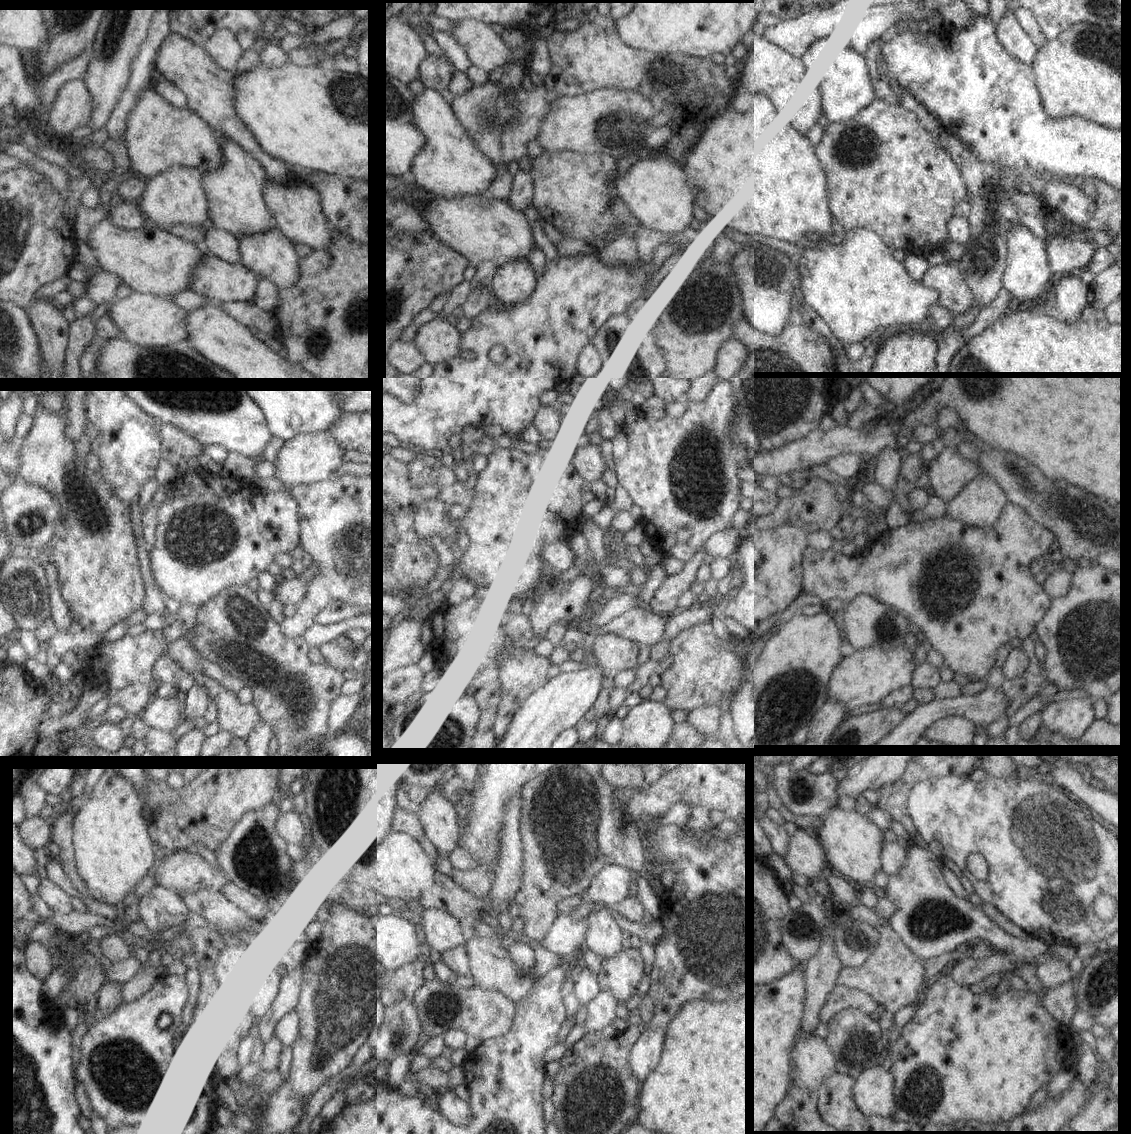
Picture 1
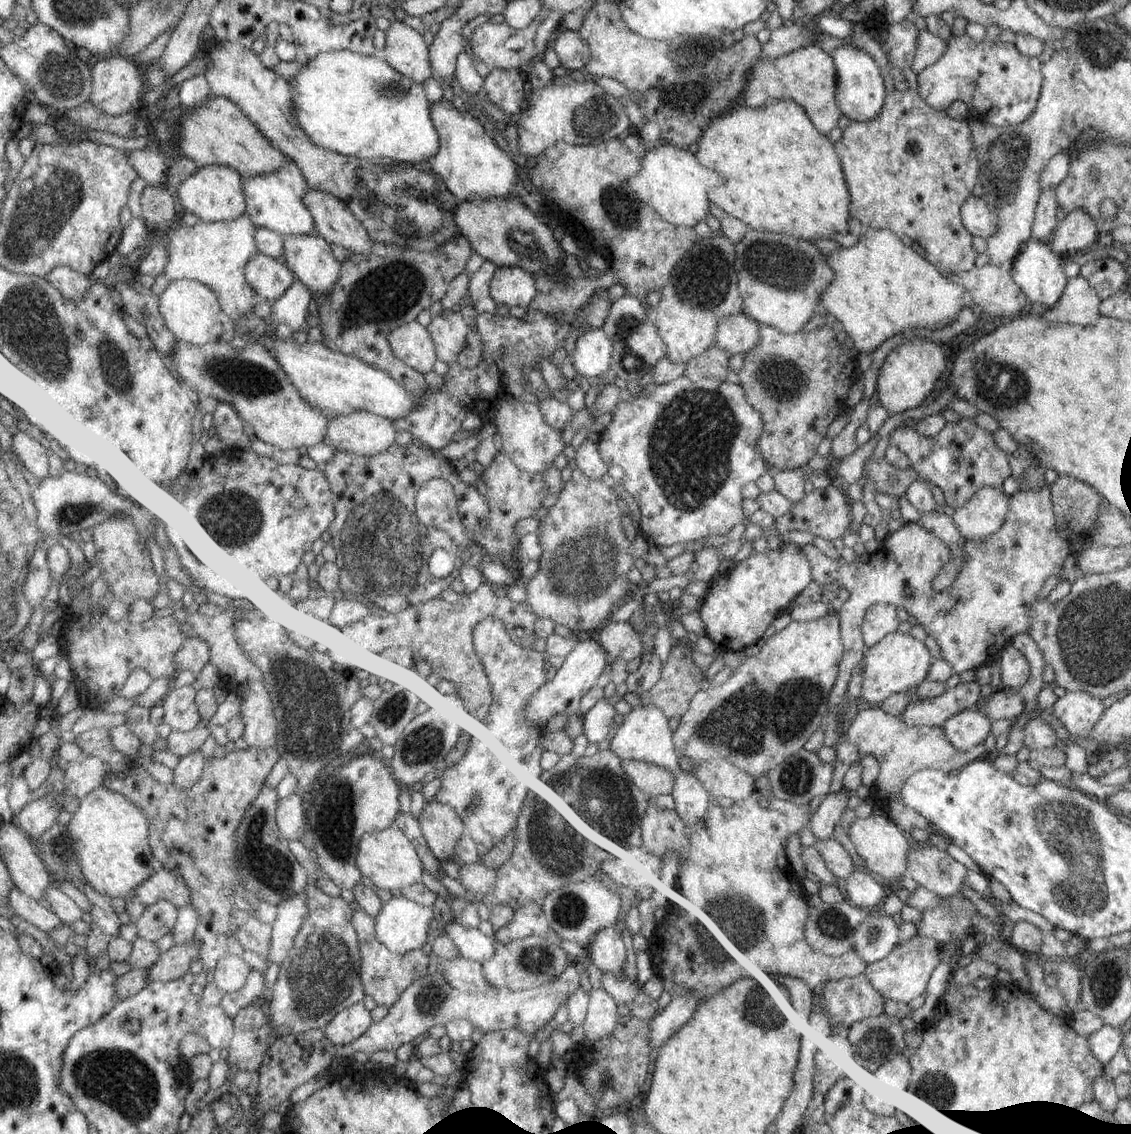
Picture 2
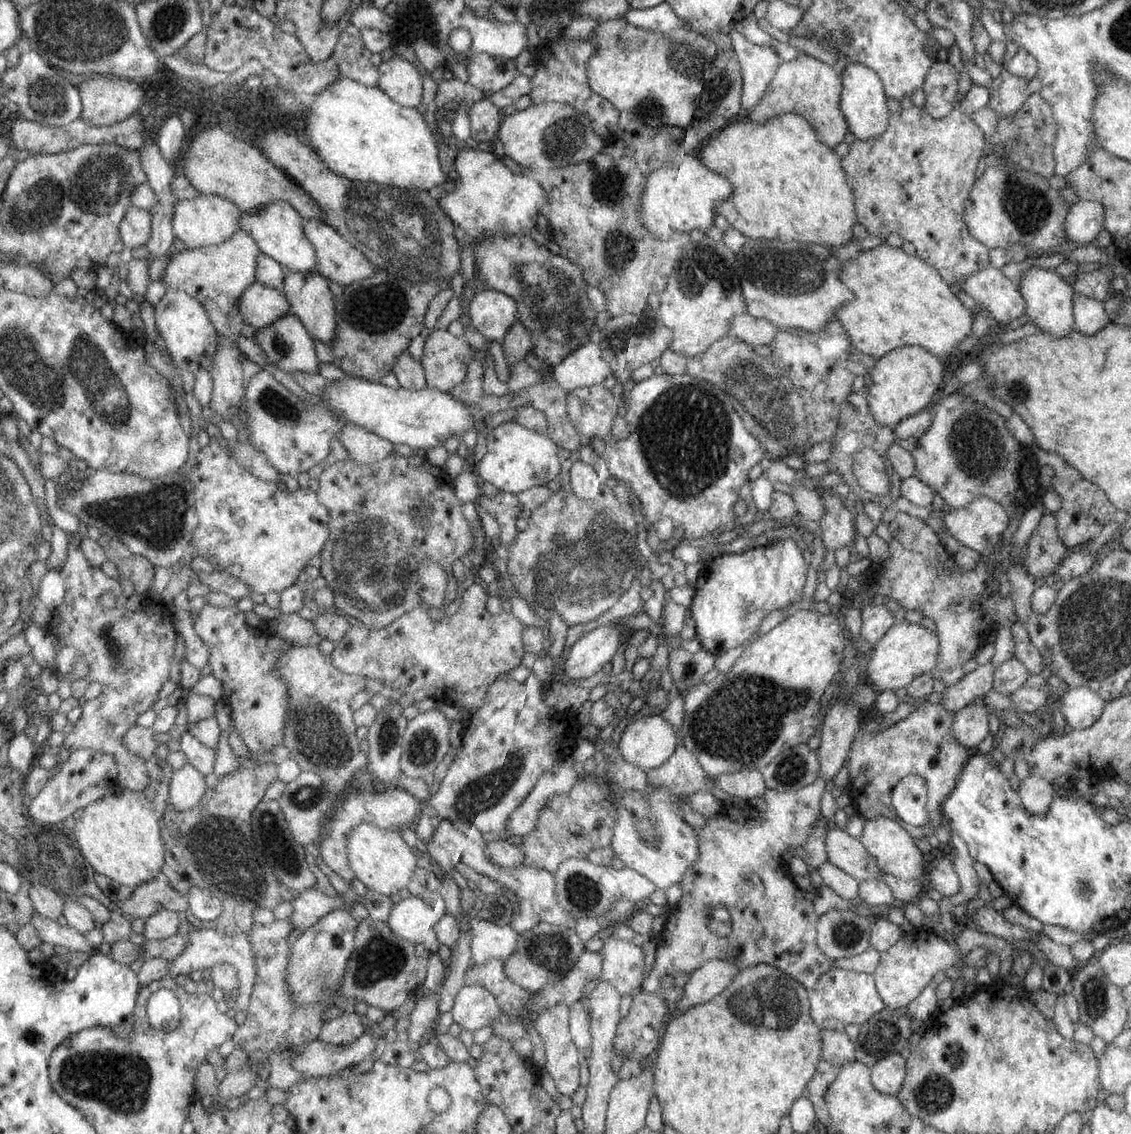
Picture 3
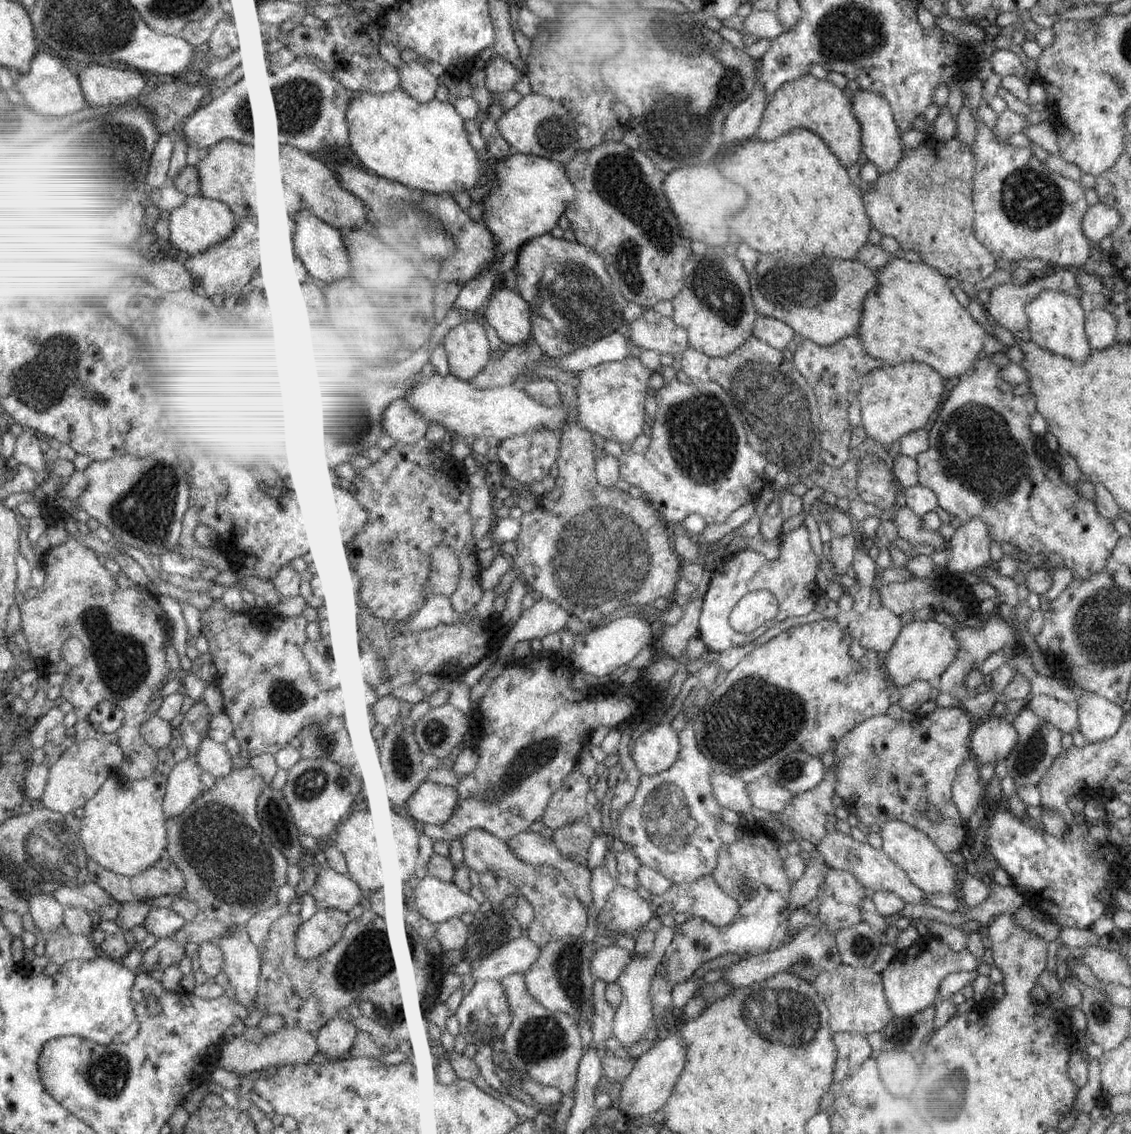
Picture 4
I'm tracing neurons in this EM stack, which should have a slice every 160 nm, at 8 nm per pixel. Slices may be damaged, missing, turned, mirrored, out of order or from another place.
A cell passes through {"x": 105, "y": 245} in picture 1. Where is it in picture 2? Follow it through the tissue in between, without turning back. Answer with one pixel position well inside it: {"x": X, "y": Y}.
{"x": 217, "y": 253}

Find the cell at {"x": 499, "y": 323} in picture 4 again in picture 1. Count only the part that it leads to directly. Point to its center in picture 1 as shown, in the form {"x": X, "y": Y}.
{"x": 514, "y": 282}

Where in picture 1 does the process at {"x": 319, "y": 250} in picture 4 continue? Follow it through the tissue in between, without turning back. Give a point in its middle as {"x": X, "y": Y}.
{"x": 237, "y": 200}

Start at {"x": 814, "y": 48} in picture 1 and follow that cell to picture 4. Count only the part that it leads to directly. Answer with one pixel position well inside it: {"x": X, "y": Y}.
{"x": 881, "y": 146}

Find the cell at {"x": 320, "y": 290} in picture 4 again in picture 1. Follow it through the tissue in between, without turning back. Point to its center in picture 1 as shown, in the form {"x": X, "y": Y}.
{"x": 218, "y": 279}

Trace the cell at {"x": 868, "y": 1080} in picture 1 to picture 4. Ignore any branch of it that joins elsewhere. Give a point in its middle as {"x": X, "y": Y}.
{"x": 900, "y": 1074}

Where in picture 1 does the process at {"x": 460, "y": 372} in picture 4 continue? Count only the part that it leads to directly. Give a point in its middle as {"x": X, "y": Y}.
{"x": 440, "y": 340}

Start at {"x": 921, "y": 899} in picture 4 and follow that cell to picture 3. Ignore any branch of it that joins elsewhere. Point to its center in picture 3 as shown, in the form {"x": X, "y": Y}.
{"x": 847, "y": 853}

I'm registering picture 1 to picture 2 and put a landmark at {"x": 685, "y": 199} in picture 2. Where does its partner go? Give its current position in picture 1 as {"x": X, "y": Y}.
{"x": 682, "y": 210}

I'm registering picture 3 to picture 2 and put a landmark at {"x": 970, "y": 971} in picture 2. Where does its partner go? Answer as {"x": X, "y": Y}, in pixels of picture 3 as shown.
{"x": 967, "y": 971}

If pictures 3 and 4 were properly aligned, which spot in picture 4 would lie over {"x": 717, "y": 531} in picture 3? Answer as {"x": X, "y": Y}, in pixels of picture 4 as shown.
{"x": 727, "y": 537}

